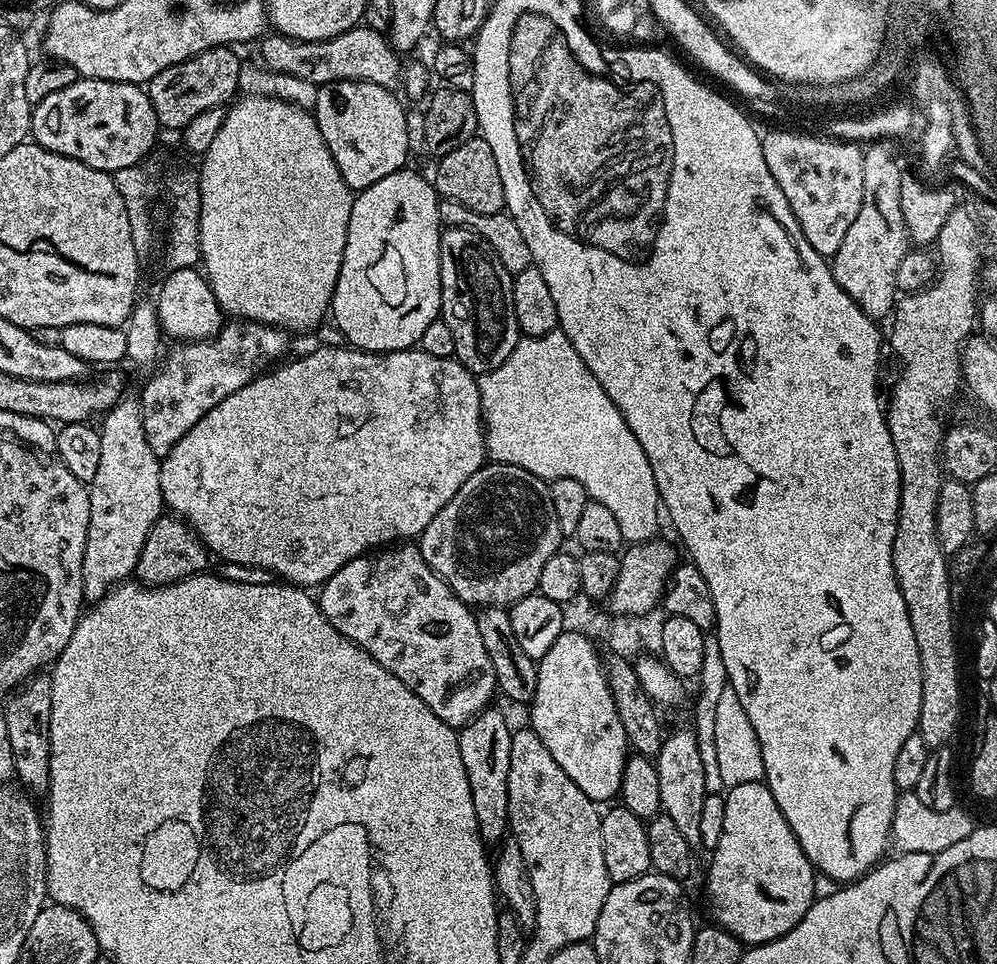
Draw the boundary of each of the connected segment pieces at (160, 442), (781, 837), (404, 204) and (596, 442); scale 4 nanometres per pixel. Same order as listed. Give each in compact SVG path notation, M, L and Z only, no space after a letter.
M239 318L227 322L229 324L217 334L216 340L199 338L177 343L177 348L169 352L167 349L166 359L159 365L160 373L138 394L146 442L150 442L150 450L154 450L156 456L167 456L182 436L203 416L210 414L222 398L230 398L230 394L242 390L242 386L261 375L265 366L279 361L279 356L288 348L290 336L283 328Z
M755 780L727 789L724 809L722 838L718 838L718 846L711 849L712 861L708 864L708 908L716 919L713 921L737 936L741 944L767 946L781 940L802 922L806 910L810 910L818 896L818 873L806 858L794 830L790 830L790 822L786 822L782 810L778 810L778 802L774 802L774 794L770 794L767 784Z
M405 166L394 174L386 174L374 186L359 189L355 193L352 209L350 210L350 226L346 234L346 250L342 254L342 266L338 270L338 282L334 286L330 320L336 323L336 328L345 336L351 347L359 348L362 352L406 352L415 349L420 343L426 326L434 322L440 316L440 233L442 225L438 206L440 200L434 198L434 184L420 172L411 172L411 167Z
M557 330L541 336L524 336L514 346L510 358L506 358L502 366L483 373L478 383L480 385L480 418L484 421L484 450L495 463L513 464L522 470L530 470L530 474L541 476L545 482L574 478L574 482L582 482L582 486L586 486L589 500L602 502L602 506L607 506L612 511L615 520L618 521L618 527L622 529L622 538L629 545L644 544L647 540L657 539L659 532L656 531L660 528L660 520L662 524L662 501L658 494L658 486L654 482L654 470L650 470L650 462L642 446L638 446L638 438L634 438L630 426L626 426L618 406L614 406L614 402L610 402L610 394L606 394L602 386L598 386L598 378L594 378L586 362L578 358L578 350L574 350L570 338L566 338L564 332Z

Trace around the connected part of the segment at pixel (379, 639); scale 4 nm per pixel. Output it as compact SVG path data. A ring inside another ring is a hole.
M404 542L399 546L373 550L346 562L346 566L342 566L342 570L338 570L326 583L319 585L319 592L318 603L326 622L330 622L330 626L334 626L334 630L338 630L338 634L342 634L350 642L354 642L359 648L366 650L366 654L370 654L370 658L374 662L378 662L378 666L390 670L390 674L394 674L394 678L398 678L398 682L402 682L411 692L418 694L418 698L422 698L422 702L426 702L426 706L430 706L430 710L434 710L434 714L438 714L438 718L442 718L442 722L446 722L451 728L457 730L463 728L477 714L493 703L492 695L495 697L498 692L496 675L494 666L490 662L490 654L486 654L486 645L482 643L482 634L478 634L476 612L469 605L463 604L454 594L454 590L450 590L450 586L444 579L438 574L434 574L434 570L430 570L430 566L426 566L426 558L422 558L420 549L415 543Z

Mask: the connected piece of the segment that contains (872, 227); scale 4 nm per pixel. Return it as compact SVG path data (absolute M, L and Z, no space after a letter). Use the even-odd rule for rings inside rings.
M872 142L864 148L862 210L850 225L842 246L830 257L834 282L873 318L887 317L898 299L896 279L902 258L910 251L906 218L902 218L902 169L888 142Z

